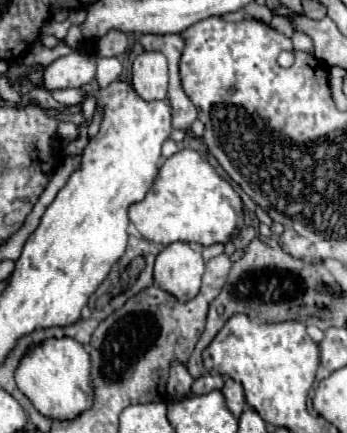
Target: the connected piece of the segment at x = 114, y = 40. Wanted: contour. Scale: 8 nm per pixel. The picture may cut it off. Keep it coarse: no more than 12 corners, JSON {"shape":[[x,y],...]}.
{"shape":[[111,30],[95,42],[97,56],[119,56],[127,34]]}

